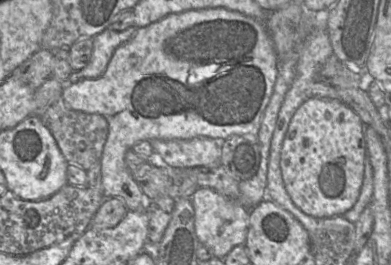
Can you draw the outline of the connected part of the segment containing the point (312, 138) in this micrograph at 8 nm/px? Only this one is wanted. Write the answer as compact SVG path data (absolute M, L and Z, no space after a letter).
M307 98L293 114L282 143L280 168L285 189L307 215L343 215L359 196L365 158L363 122L358 114L339 99Z

